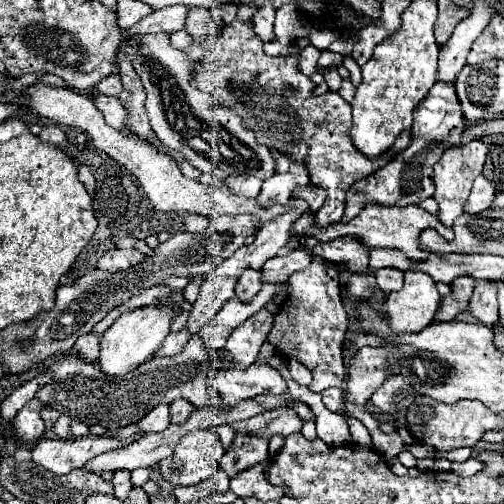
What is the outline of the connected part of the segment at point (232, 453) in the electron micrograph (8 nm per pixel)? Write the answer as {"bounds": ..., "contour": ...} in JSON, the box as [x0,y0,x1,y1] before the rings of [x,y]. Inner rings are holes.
{"bounds":[221,433,269,477],"contour":[[[237,433],[235,439],[231,441],[231,447],[225,451],[221,459],[221,469],[233,477],[239,471],[251,467],[253,463],[261,463],[269,457],[267,451],[267,441],[259,435],[245,435]]]}

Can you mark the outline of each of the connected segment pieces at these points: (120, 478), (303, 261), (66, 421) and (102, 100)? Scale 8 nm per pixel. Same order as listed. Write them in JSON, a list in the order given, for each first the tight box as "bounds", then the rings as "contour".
[{"bounds":[111,471,131,499],"contour":[[[115,471],[111,483],[115,485],[115,495],[119,499],[127,499],[129,491],[131,491],[131,479],[129,479],[129,471]]]},{"bounds":[261,251,309,283],"contour":[[[289,251],[285,255],[277,255],[263,263],[261,273],[267,283],[287,283],[287,279],[309,265],[309,255],[305,251]]]},{"bounds":[51,415,73,439],"contour":[[[61,415],[61,417],[57,419],[57,423],[53,425],[51,431],[53,431],[59,439],[67,439],[67,437],[73,437],[73,435],[69,433],[69,425],[71,425],[71,419],[65,417],[65,415]]]},{"bounds":[93,93,131,133],"contour":[[[97,93],[97,97],[93,97],[93,103],[95,103],[95,107],[105,115],[105,121],[107,121],[111,127],[117,127],[119,131],[131,133],[131,131],[123,125],[123,119],[127,117],[127,111],[123,109],[123,105],[121,105],[119,99],[113,99],[113,97],[107,97],[107,95],[103,95],[103,93]]]}]

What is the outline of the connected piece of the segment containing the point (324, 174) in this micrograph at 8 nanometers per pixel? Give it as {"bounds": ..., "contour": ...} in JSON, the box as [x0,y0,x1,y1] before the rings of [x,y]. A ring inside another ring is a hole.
{"bounds":[195,21,397,229],"contour":[[[233,21],[223,27],[219,37],[195,41],[207,47],[207,55],[201,59],[201,65],[195,73],[197,89],[209,95],[217,95],[221,103],[229,103],[239,115],[243,115],[245,125],[265,143],[271,151],[281,151],[295,161],[307,165],[311,181],[323,187],[329,197],[327,203],[315,213],[315,225],[325,229],[331,223],[337,223],[345,209],[345,191],[357,181],[379,167],[389,163],[397,151],[389,149],[377,159],[369,159],[353,147],[351,139],[351,105],[339,95],[327,91],[325,95],[313,95],[313,81],[297,69],[299,53],[291,57],[267,57],[263,53],[263,43],[253,35],[249,23]]]}

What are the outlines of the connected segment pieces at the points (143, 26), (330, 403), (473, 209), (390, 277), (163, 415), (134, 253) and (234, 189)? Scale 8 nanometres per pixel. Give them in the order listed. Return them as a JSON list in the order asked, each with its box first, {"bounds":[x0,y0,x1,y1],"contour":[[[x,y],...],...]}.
[{"bounds":[127,5,189,37],"contour":[[[169,5],[165,9],[157,9],[151,15],[147,15],[145,19],[141,19],[137,25],[133,25],[127,31],[127,37],[133,37],[137,33],[147,35],[147,33],[175,33],[185,29],[185,21],[189,15],[189,7],[187,5]]]},{"bounds":[321,387,345,415],"contour":[[[331,387],[327,389],[325,393],[321,393],[323,397],[323,405],[329,409],[329,411],[335,411],[341,415],[341,399],[345,399],[345,391],[339,389],[339,387]]]},{"bounds":[465,175,495,215],"contour":[[[479,175],[475,179],[475,187],[471,189],[471,195],[469,195],[467,203],[465,203],[465,213],[471,213],[471,215],[481,213],[481,211],[491,207],[493,199],[495,199],[495,187],[493,187],[493,183],[487,181],[483,175]]]},{"bounds":[375,267,403,293],"contour":[[[391,267],[379,269],[379,271],[375,273],[375,281],[377,281],[377,287],[379,287],[383,293],[399,291],[399,289],[403,287],[403,271],[391,269]]]},{"bounds":[139,403,169,433],"contour":[[[159,403],[157,407],[153,407],[153,411],[149,411],[141,421],[139,427],[143,433],[157,433],[163,431],[169,425],[169,403]]]},{"bounds":[99,249,145,273],"contour":[[[113,249],[107,255],[101,257],[99,261],[99,269],[105,269],[109,273],[121,273],[137,263],[141,263],[145,259],[143,253],[139,253],[137,249]]]},{"bounds":[223,175,261,197],"contour":[[[227,175],[223,181],[231,193],[241,197],[257,197],[261,191],[261,179],[257,177],[243,177],[243,175]]]}]

